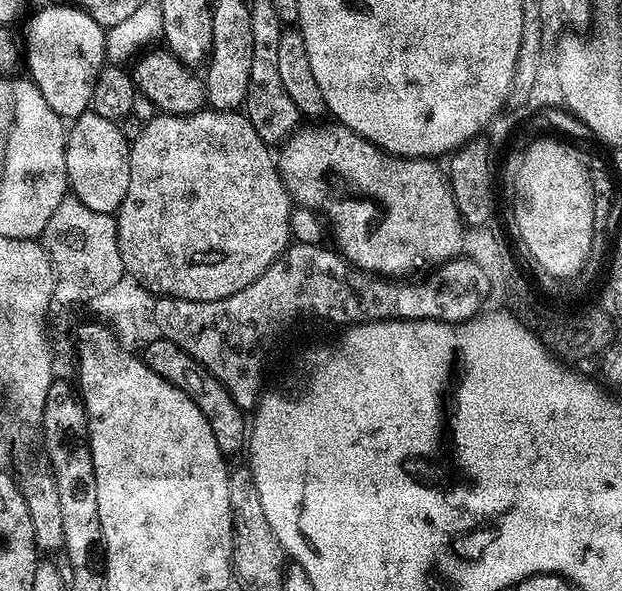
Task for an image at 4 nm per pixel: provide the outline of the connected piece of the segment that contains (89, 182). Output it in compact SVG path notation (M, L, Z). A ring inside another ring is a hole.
M87 112L69 123L67 138L67 180L73 197L95 212L113 215L128 196L130 142L124 140L117 122Z

